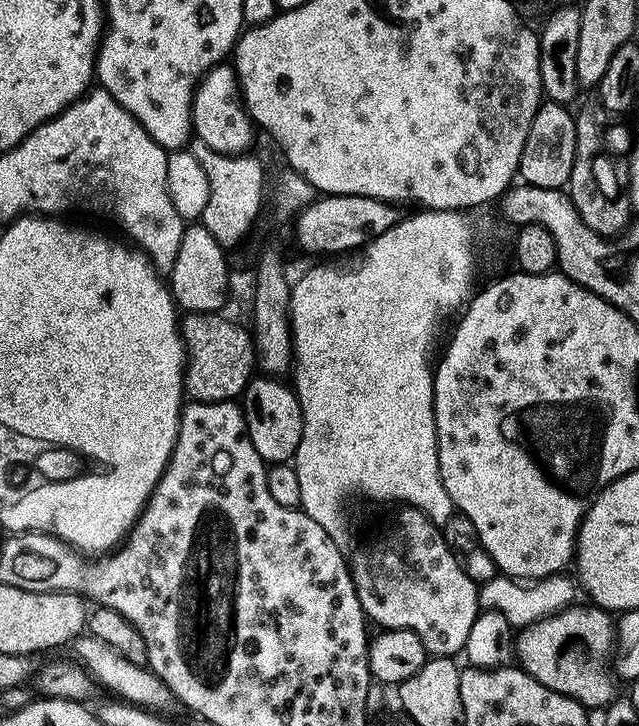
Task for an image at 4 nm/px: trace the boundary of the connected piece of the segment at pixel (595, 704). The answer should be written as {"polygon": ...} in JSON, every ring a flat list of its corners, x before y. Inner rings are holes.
{"polygon":[[591,602,585,605,585,608,564,608,552,616,523,625,514,636,514,656,519,667,542,682,542,686,550,686,550,690,574,698,589,710,603,710,618,692,617,681,610,671,614,616,609,609]]}

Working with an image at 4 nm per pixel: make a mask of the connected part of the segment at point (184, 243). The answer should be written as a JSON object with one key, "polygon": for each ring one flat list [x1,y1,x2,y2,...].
{"polygon":[[200,222,192,223,185,227,180,238,178,254,170,269,170,291,185,313,215,313,223,309,224,291,228,288,228,264,224,261,226,252,206,226]]}

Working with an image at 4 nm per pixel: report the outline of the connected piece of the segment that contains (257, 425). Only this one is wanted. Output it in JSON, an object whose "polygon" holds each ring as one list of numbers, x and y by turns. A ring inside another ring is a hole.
{"polygon":[[260,374,248,381,242,393,248,437,254,450,258,450,258,454,268,466,289,463,295,457,304,433,305,416,300,409,300,399,296,397,296,389,289,385,287,388,282,381,284,380,280,378,269,378]]}

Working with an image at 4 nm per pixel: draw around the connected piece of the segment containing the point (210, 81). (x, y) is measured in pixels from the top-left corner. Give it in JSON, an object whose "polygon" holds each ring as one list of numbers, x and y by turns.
{"polygon":[[221,62,205,73,193,91,192,131,204,148,226,156,238,156,249,151,252,144,254,121,244,107,240,80,231,63]]}

